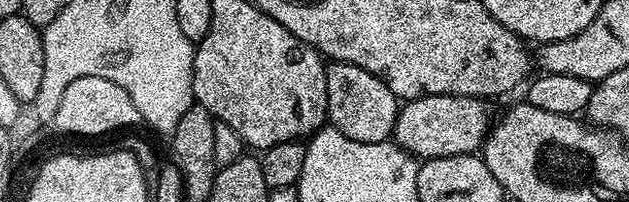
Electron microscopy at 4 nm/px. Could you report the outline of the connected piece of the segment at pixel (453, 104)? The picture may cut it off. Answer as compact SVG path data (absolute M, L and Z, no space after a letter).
M427 95L400 106L392 140L418 159L447 155L476 154L485 144L491 128L491 116L484 100L459 95Z

